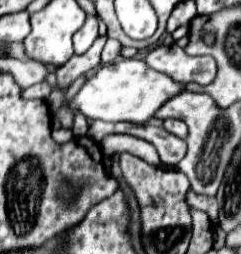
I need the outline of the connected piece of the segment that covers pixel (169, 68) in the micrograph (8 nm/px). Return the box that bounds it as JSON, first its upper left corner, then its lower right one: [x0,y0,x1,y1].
[143,45,217,85]

